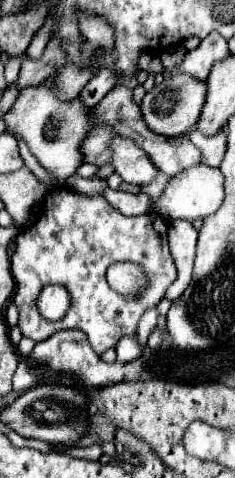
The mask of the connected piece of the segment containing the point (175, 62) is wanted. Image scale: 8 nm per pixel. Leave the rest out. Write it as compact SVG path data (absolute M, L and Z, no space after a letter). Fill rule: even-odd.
M183 44L171 46L171 50L161 52L161 64L163 64L163 70L167 70L167 78L157 88L147 92L141 102L141 112L143 112L145 124L153 132L157 132L161 136L169 136L169 138L183 136L185 132L195 128L195 122L199 120L203 102L207 96L207 82L199 82L197 78L191 78L189 74L183 74L179 70L179 62L183 62L185 54L187 54L187 50L183 48Z

